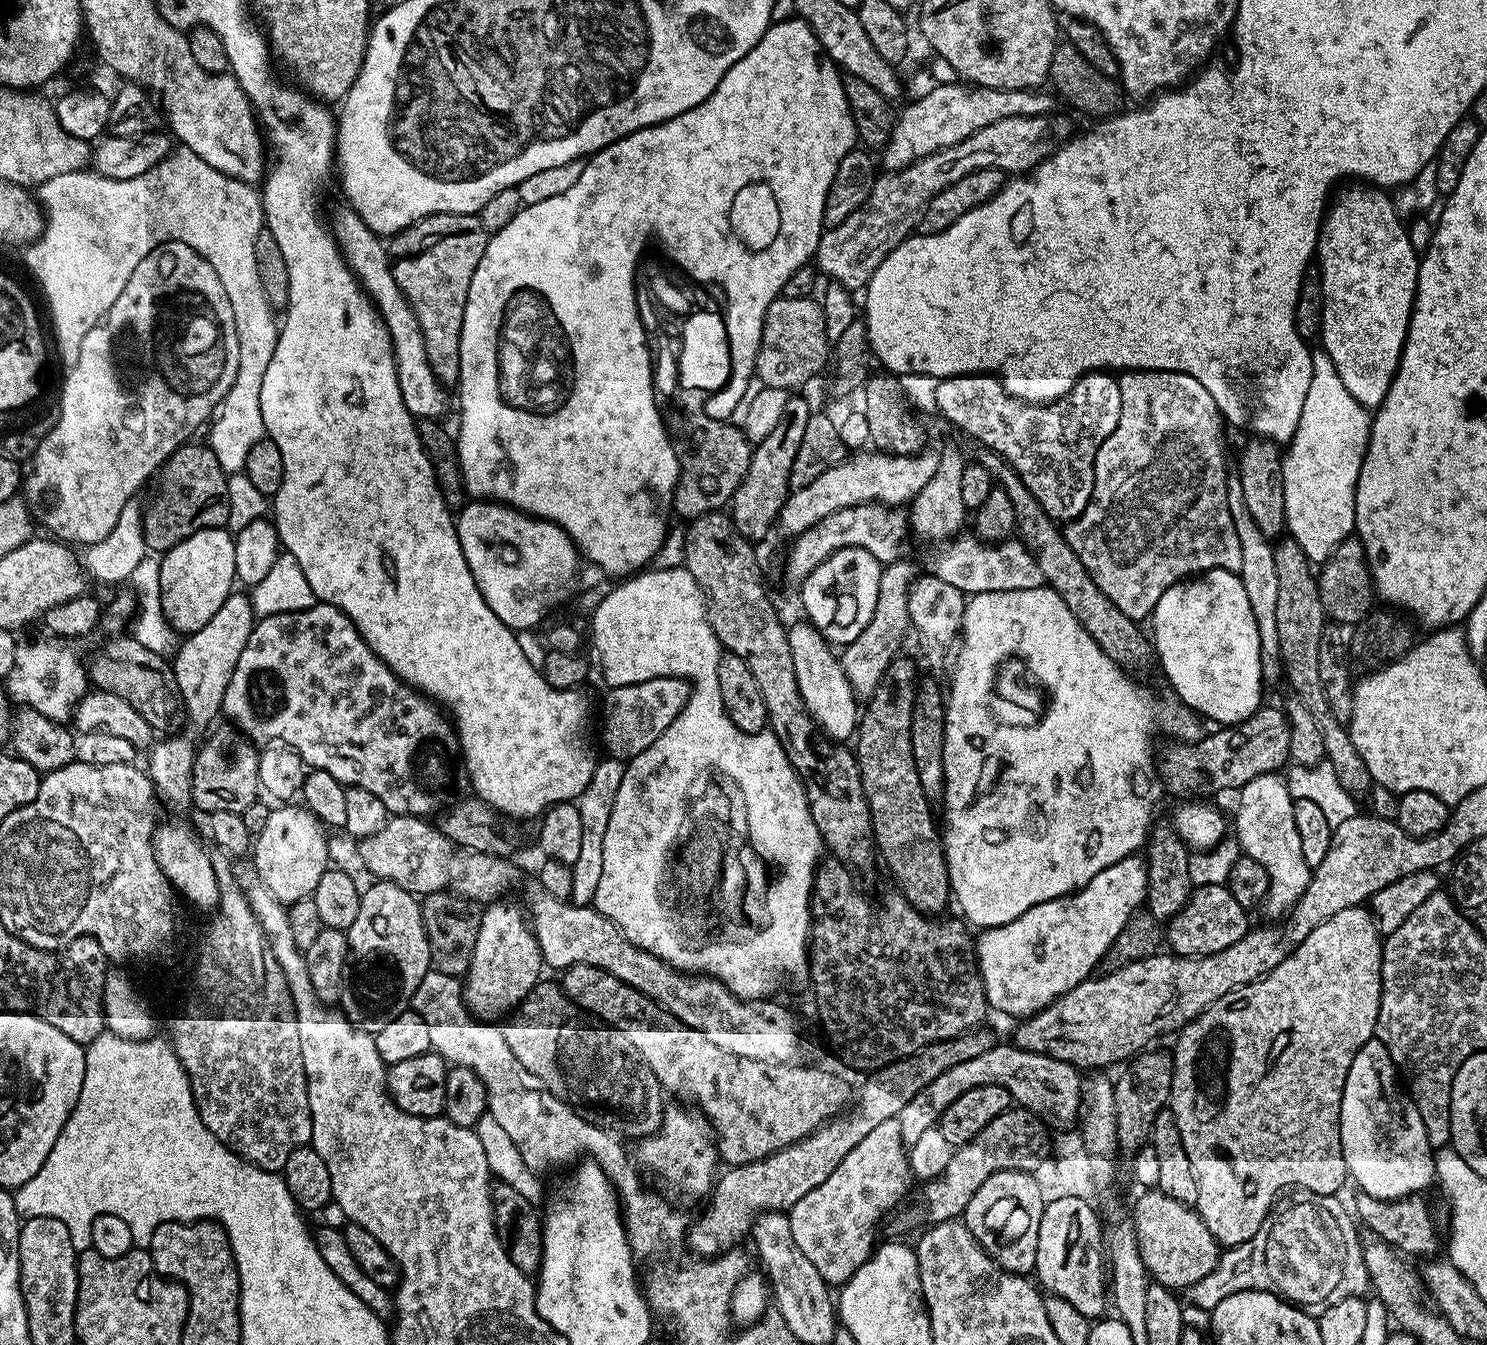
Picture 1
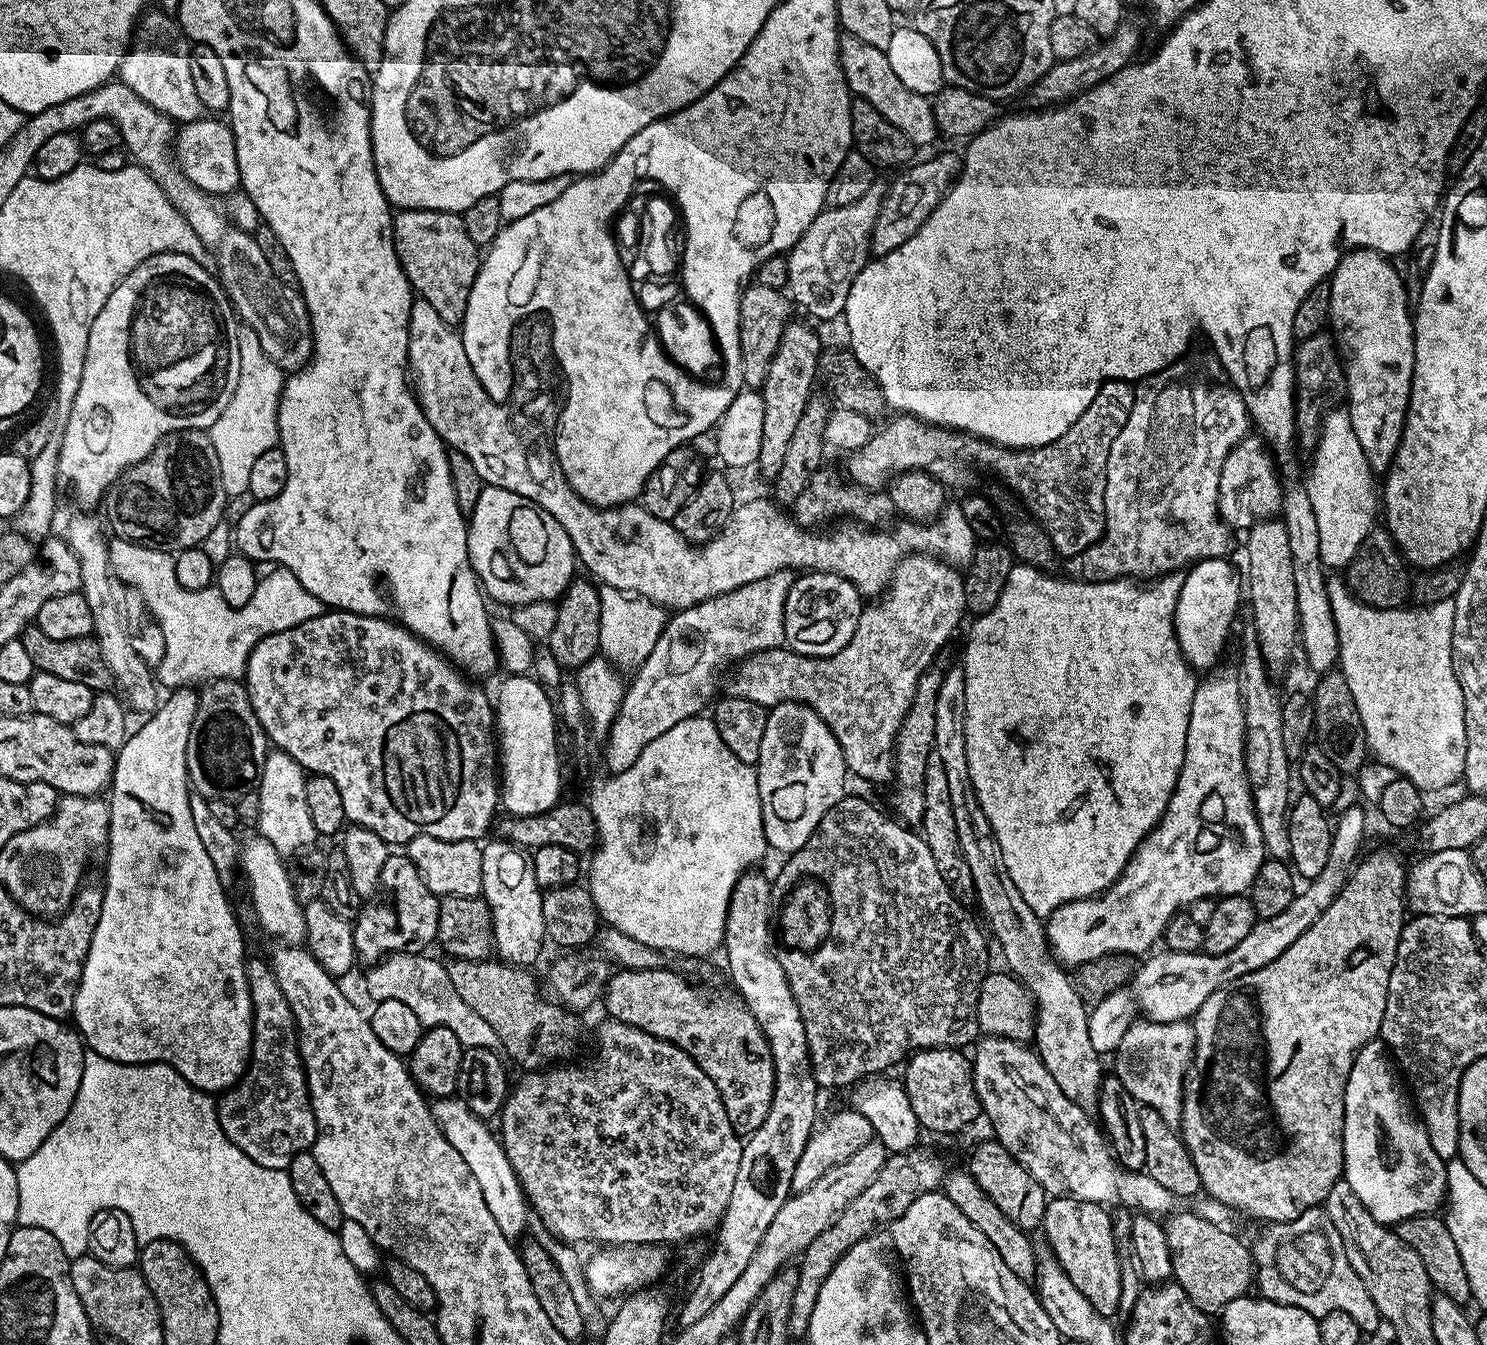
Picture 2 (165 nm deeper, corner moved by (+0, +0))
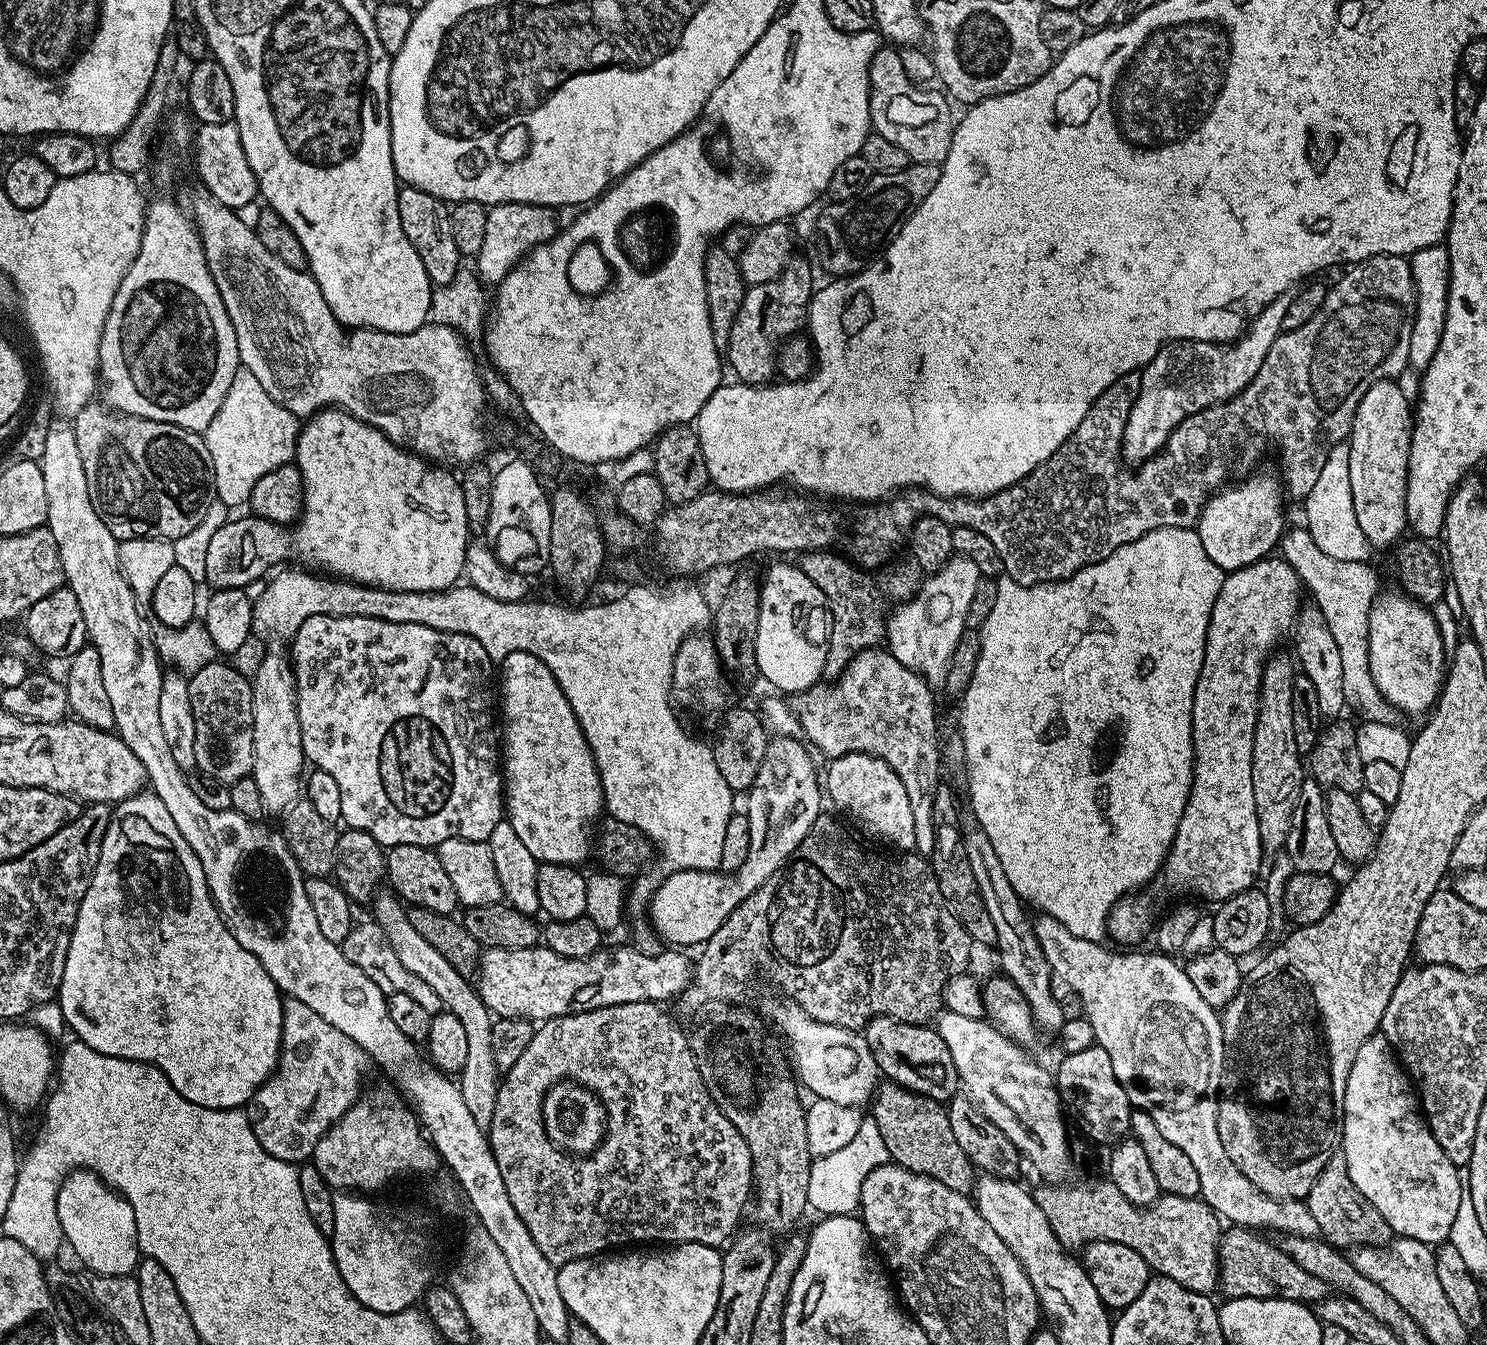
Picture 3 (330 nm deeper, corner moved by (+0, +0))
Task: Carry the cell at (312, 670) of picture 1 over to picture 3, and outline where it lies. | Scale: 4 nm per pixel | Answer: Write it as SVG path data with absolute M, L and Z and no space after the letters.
M315 616L306 618L302 626L291 637L292 652L290 651L290 663L292 672L296 676L296 713L298 714L298 726L302 734L302 750L305 761L312 768L326 770L326 774L334 777L338 782L338 790L342 790L342 820L347 827L366 830L366 834L374 837L385 849L393 848L399 844L417 844L423 848L432 848L435 845L446 842L446 838L462 838L463 840L483 840L487 842L496 826L506 812L506 788L502 783L502 744L498 739L498 688L492 685L492 668L494 661L486 650L482 650L482 642L470 638L461 632L443 632L434 630L430 626L414 626L413 624L399 624L398 622L382 622L378 618L330 618L329 616Z

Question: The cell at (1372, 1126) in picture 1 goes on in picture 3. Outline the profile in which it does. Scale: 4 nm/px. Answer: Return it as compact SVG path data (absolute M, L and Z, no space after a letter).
M1382 1034L1366 1038L1350 1066L1344 1099L1342 1151L1350 1182L1354 1182L1354 1186L1358 1186L1358 1190L1362 1190L1365 1198L1376 1207L1378 1214L1386 1218L1397 1237L1405 1236L1429 1246L1439 1246L1448 1240L1454 1218L1458 1218L1458 1206L1466 1195L1462 1172L1458 1165L1446 1158L1446 1154L1442 1154L1442 1146L1434 1142L1418 1093Z

